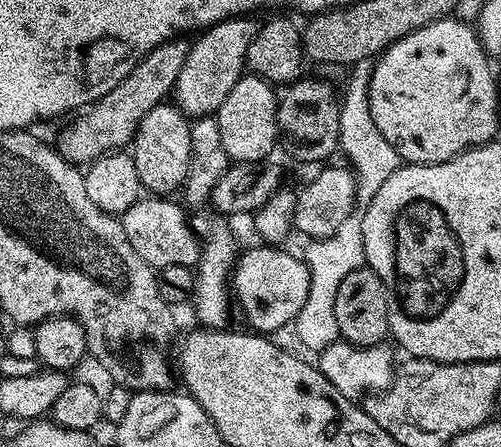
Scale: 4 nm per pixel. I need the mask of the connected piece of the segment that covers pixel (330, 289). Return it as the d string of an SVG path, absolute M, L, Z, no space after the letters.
M371 59L359 60L352 71L347 87L341 97L340 109L340 141L338 146L349 157L350 166L356 177L356 204L352 213L335 229L331 237L310 240L303 257L311 273L310 292L306 304L294 319L297 325L297 335L302 348L319 353L330 343L336 342L340 335L335 322L335 298L339 293L340 282L355 268L364 266L365 250L363 249L363 217L366 216L367 207L379 191L383 182L391 177L402 164L402 158L383 133L379 131L370 105L370 83L374 62Z

